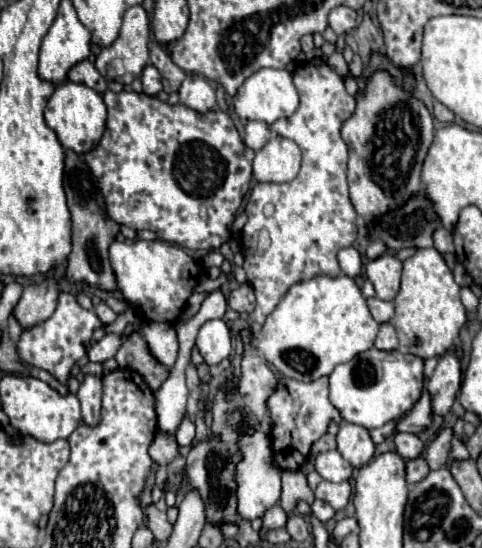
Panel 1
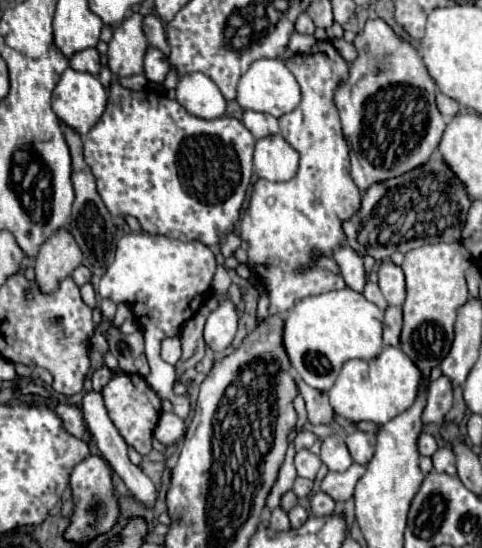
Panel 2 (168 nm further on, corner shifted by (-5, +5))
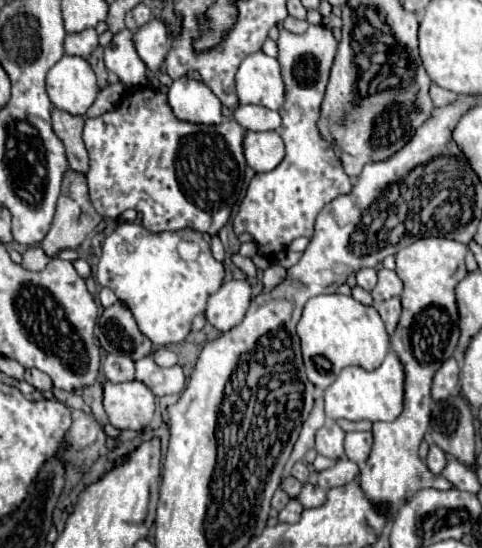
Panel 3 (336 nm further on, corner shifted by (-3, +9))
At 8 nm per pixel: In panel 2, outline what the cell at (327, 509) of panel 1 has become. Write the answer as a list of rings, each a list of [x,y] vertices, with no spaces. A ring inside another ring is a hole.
[[[323,491],[313,493],[309,505],[311,505],[313,515],[319,515],[319,517],[321,515],[331,515],[335,511],[335,501],[327,493],[323,493]]]

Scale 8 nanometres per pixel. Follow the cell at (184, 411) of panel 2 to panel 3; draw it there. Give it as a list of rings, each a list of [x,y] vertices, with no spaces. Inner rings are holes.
[[[125,221],[125,223],[121,223],[107,239],[105,239],[105,243],[103,243],[103,253],[101,253],[101,257],[99,257],[99,263],[97,263],[97,273],[95,273],[95,277],[97,277],[97,283],[101,285],[101,287],[109,287],[117,297],[119,297],[119,301],[123,301],[129,309],[131,309],[131,313],[133,313],[133,317],[135,317],[135,321],[137,321],[137,325],[139,325],[139,329],[141,329],[141,333],[153,343],[153,349],[157,349],[157,347],[161,347],[161,345],[165,345],[165,343],[179,343],[179,341],[183,341],[185,339],[185,335],[191,331],[191,321],[193,321],[193,317],[195,315],[199,315],[199,313],[203,313],[205,311],[205,305],[207,305],[207,299],[209,299],[209,295],[211,293],[215,293],[219,287],[221,287],[221,281],[223,281],[225,275],[224,266],[221,263],[217,263],[215,259],[213,259],[213,255],[211,255],[211,237],[207,235],[207,233],[199,233],[199,231],[187,231],[187,229],[183,229],[183,231],[163,231],[163,233],[151,233],[151,231],[147,231],[143,225],[137,225],[137,223],[129,223],[129,221]],[[181,243],[193,243],[193,245],[197,245],[197,257],[195,259],[191,259],[191,261],[187,261],[185,257],[181,257],[179,255],[179,245]]]

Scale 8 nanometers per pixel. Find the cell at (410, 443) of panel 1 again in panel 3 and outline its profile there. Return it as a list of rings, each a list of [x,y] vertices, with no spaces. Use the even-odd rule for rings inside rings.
[[[431,443],[429,445],[429,455],[427,455],[427,467],[429,467],[429,471],[435,473],[435,475],[439,475],[441,469],[445,467],[445,463],[447,463],[445,453],[435,443]]]

